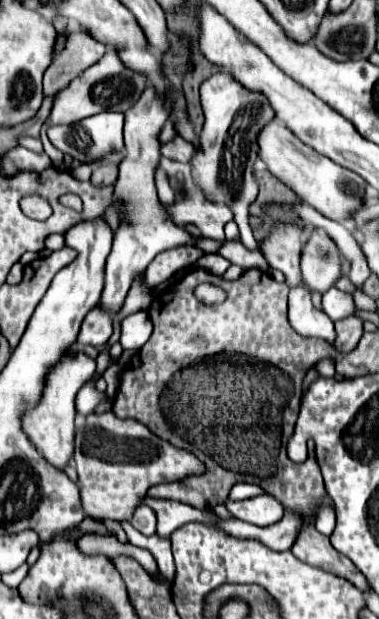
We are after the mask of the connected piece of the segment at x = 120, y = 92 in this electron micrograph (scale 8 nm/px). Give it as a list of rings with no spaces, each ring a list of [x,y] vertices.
[[[110,48],[100,62],[96,62],[94,66],[84,70],[84,74],[80,74],[66,88],[62,88],[60,92],[54,94],[54,102],[52,102],[50,116],[48,116],[46,124],[48,126],[74,124],[82,118],[88,118],[92,114],[100,114],[100,112],[106,112],[106,110],[124,112],[140,98],[144,88],[146,88],[146,78],[124,68],[122,62],[118,60],[116,50]]]

